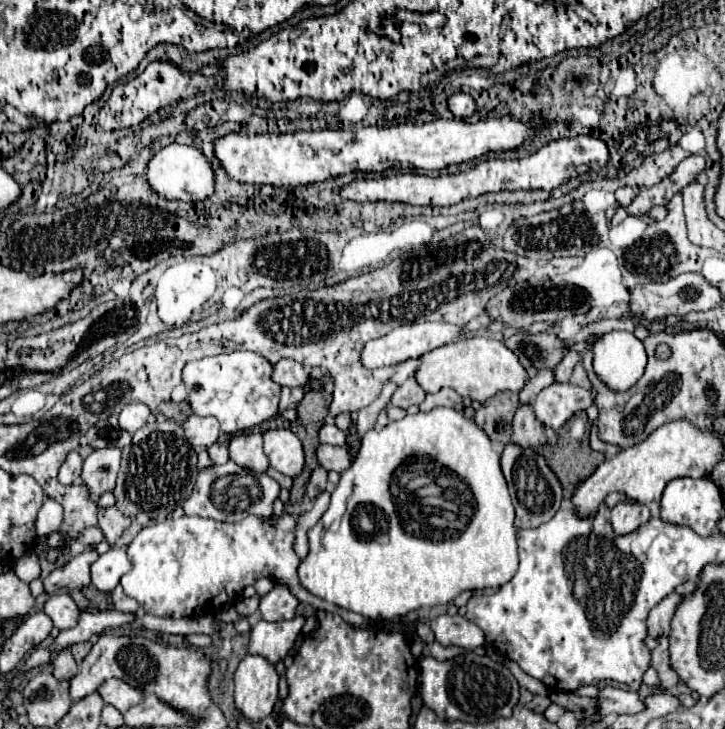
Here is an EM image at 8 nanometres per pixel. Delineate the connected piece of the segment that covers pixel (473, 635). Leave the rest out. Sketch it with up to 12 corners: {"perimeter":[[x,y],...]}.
{"perimeter":[[439,615],[429,623],[435,641],[475,649],[485,635],[461,615]]}

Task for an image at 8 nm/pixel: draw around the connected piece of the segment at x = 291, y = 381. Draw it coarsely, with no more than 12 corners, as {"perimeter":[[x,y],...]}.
{"perimeter":[[281,359],[273,369],[275,383],[303,387],[309,381],[305,367]]}

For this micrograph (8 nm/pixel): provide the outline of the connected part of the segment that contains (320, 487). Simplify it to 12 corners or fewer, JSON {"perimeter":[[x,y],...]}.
{"perimeter":[[317,467],[307,485],[307,497],[315,499],[327,487],[327,471]]}

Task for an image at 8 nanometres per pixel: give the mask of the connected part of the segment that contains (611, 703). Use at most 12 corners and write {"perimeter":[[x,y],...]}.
{"perimeter":[[605,687],[599,713],[641,713],[643,697],[635,691]]}

